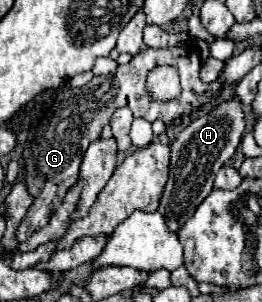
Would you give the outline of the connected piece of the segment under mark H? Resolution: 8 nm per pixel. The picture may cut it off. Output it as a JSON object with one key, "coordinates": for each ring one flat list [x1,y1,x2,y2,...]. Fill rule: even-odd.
{"coordinates":[[237,99,219,101,213,109,193,117,193,121,179,131,179,135,171,143,169,181,165,185,165,193,157,209,159,213,163,213,167,225,173,231,179,231,179,227,189,217,193,217,197,205,211,193,217,171,223,167,223,163,227,163,233,157,237,145,241,143,243,131,243,109,237,103]]}

